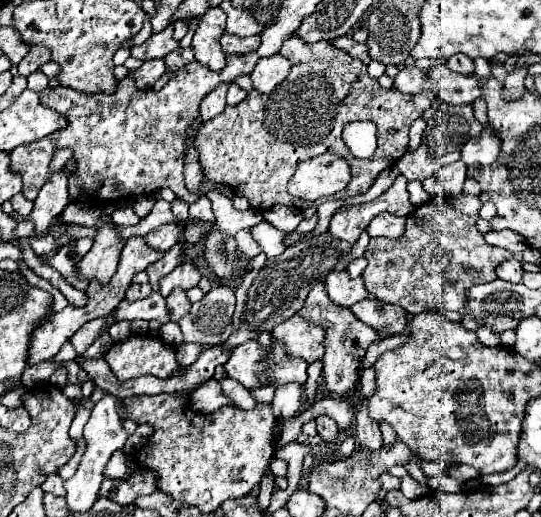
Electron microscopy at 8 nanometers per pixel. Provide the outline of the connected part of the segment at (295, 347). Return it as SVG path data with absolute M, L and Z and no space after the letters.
M300 315L274 325L272 337L282 343L288 357L302 357L306 363L314 363L324 355L322 329L314 323L306 323Z

